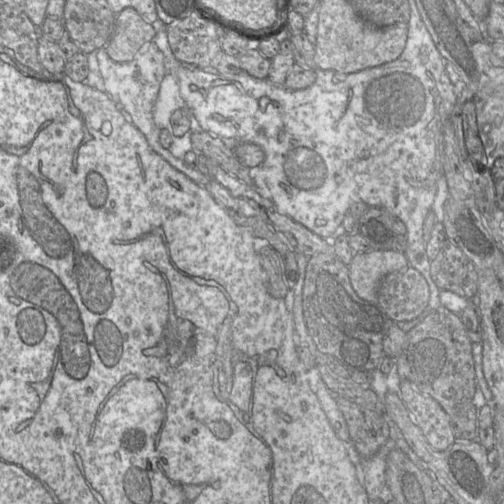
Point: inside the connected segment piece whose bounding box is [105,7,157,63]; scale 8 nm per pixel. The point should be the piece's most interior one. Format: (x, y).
(131, 31)

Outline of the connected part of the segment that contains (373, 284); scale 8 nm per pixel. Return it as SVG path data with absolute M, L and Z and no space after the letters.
M389 250L355 254L349 265L349 277L356 294L365 301L377 301L382 279L409 266L403 252Z

